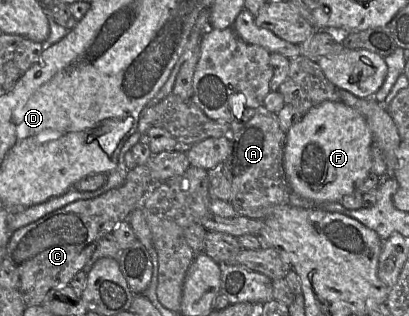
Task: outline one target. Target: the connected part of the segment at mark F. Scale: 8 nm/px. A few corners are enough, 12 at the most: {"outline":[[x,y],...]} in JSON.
{"outline":[[332,101],[286,132],[291,191],[340,202],[371,172],[366,120]]}

